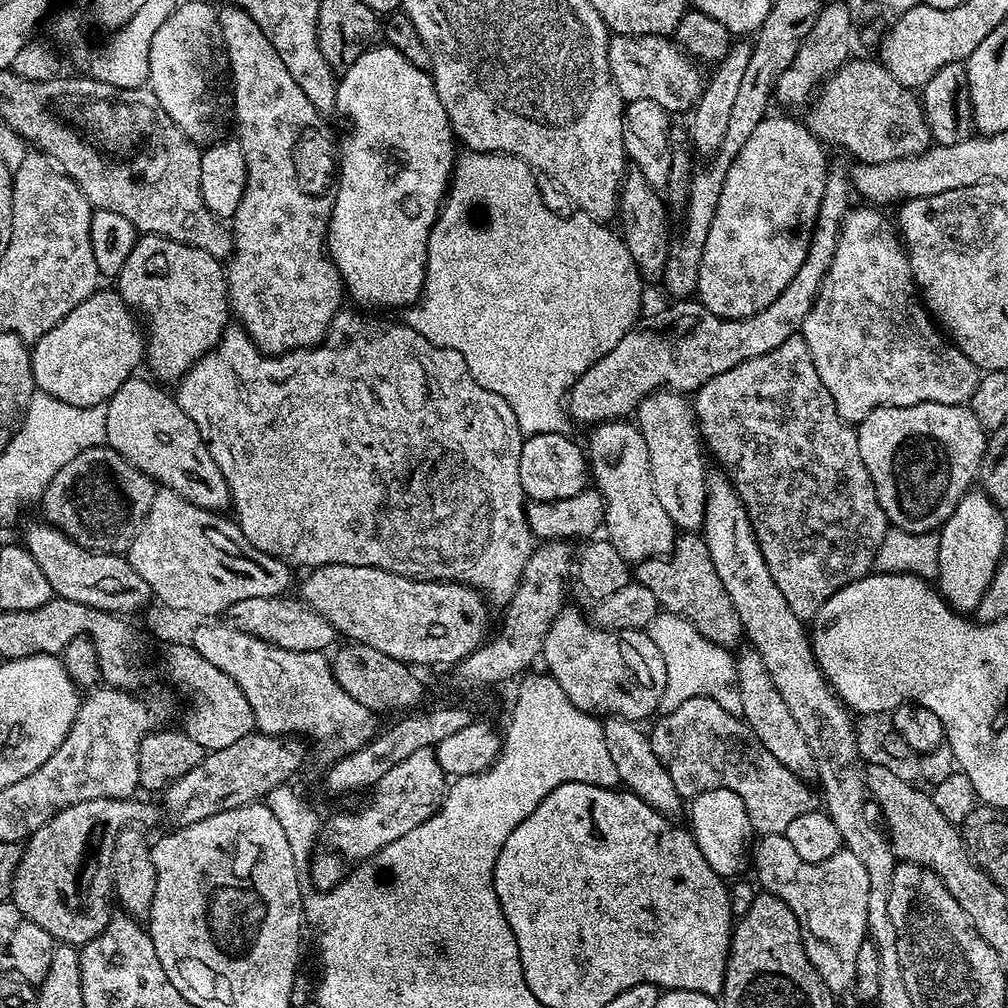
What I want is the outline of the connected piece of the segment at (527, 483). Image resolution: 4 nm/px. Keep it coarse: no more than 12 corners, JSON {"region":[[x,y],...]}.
{"region":[[563,432],[529,436],[518,474],[529,501],[565,500],[590,480]]}

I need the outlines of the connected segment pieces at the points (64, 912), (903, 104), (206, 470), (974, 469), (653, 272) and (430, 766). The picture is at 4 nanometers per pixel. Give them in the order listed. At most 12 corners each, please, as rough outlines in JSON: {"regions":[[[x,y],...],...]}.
{"regions":[[[140,798],[71,804],[23,845],[11,903],[60,944],[112,921]],[[850,58],[802,122],[862,164],[926,151],[921,97]],[[133,378],[103,405],[107,447],[211,512],[232,491],[171,391]],[[971,407],[874,410],[856,428],[889,525],[936,532],[986,447]],[[634,167],[620,181],[619,231],[645,285],[670,254],[663,195]],[[414,750],[357,812],[323,821],[310,877],[327,890],[442,806],[446,775]]]}

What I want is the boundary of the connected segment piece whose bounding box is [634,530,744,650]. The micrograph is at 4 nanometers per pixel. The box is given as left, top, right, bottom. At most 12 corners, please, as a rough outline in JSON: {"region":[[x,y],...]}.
{"region":[[703,535],[641,560],[663,611],[732,650],[744,627]]}

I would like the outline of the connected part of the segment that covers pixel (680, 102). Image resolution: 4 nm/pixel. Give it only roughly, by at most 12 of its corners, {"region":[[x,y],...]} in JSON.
{"region":[[613,35],[608,61],[625,102],[688,114],[701,65],[666,36]]}

